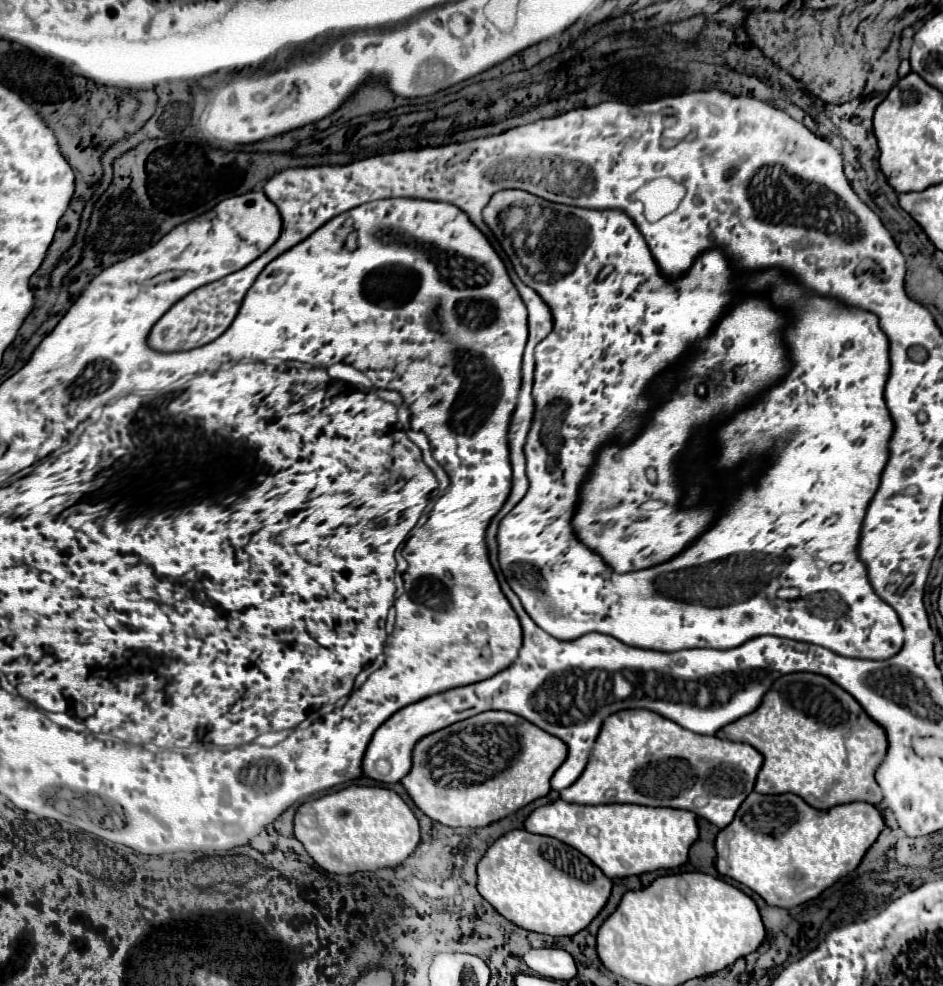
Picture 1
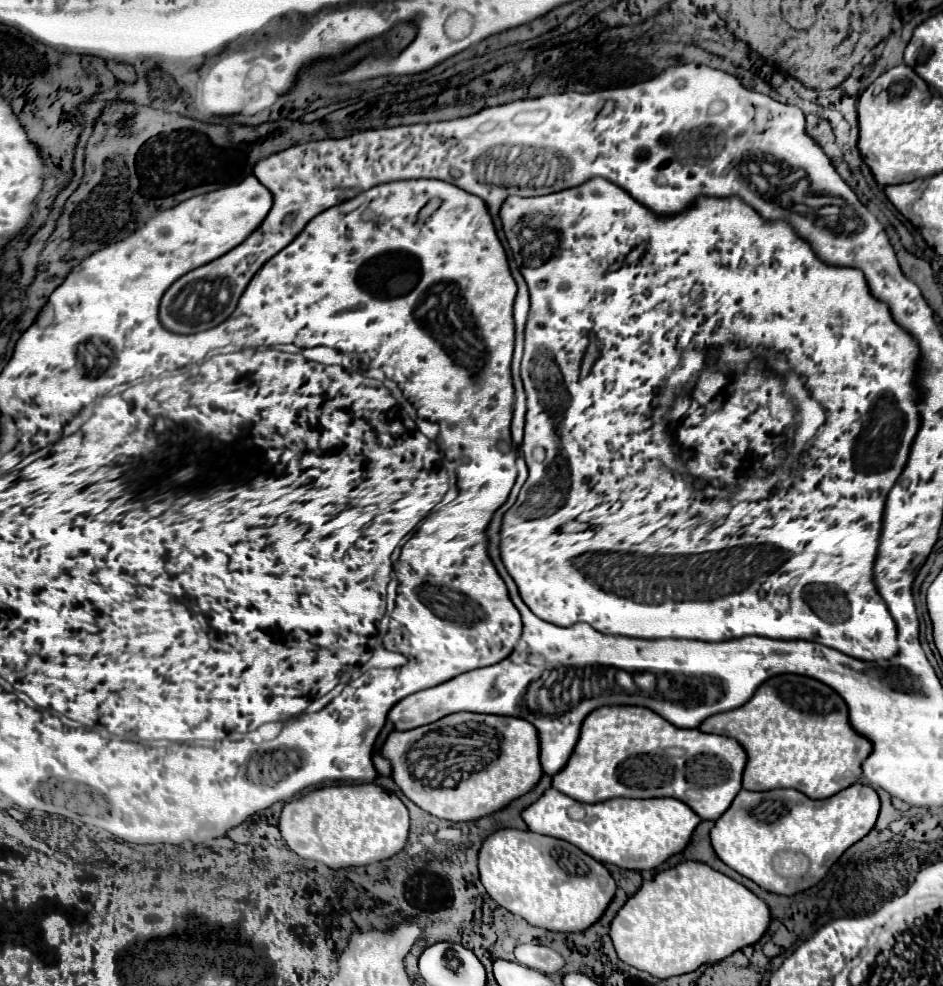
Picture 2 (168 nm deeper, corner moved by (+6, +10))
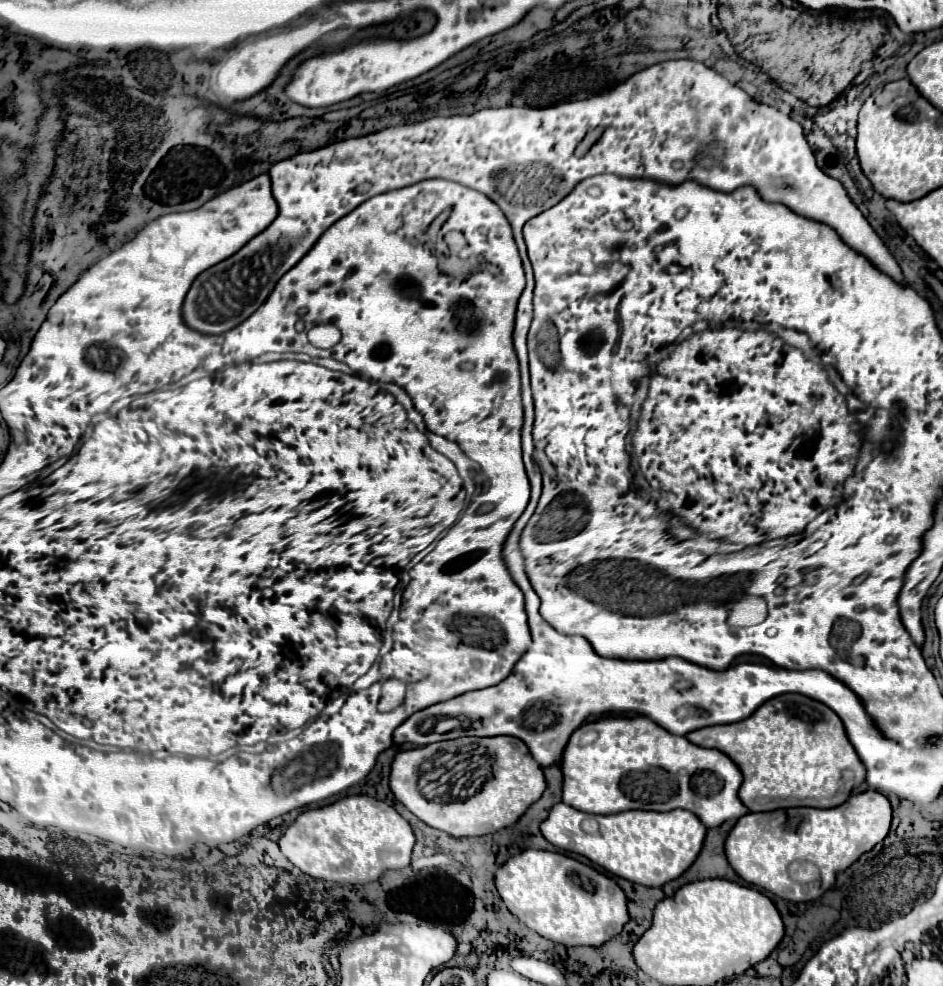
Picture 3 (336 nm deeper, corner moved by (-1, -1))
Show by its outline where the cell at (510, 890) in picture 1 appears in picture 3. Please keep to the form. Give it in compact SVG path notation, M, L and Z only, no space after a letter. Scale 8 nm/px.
M526 849L510 857L496 873L496 887L508 911L538 935L566 945L600 947L628 923L626 895L616 881L572 857Z

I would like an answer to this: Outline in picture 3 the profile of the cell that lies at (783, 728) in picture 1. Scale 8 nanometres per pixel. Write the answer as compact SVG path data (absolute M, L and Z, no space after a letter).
M798 693L778 695L744 721L702 727L686 739L698 747L718 749L736 763L744 777L738 797L754 813L786 807L838 807L866 777L866 767L848 741L840 717L824 703Z

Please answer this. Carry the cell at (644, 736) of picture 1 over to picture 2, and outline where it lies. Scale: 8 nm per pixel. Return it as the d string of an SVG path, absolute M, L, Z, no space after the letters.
M601 706L593 710L581 728L579 742L567 766L553 776L553 788L579 802L605 802L611 798L677 798L685 802L701 820L717 820L741 790L741 776L747 752L735 738L677 728L657 712L643 706Z

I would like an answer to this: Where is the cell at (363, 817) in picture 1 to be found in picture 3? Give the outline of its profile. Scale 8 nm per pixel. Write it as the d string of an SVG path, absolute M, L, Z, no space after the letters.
M342 797L332 805L308 809L284 831L278 841L280 851L302 873L334 883L370 883L378 881L388 869L404 869L410 865L414 833L406 819L388 803L366 797Z

